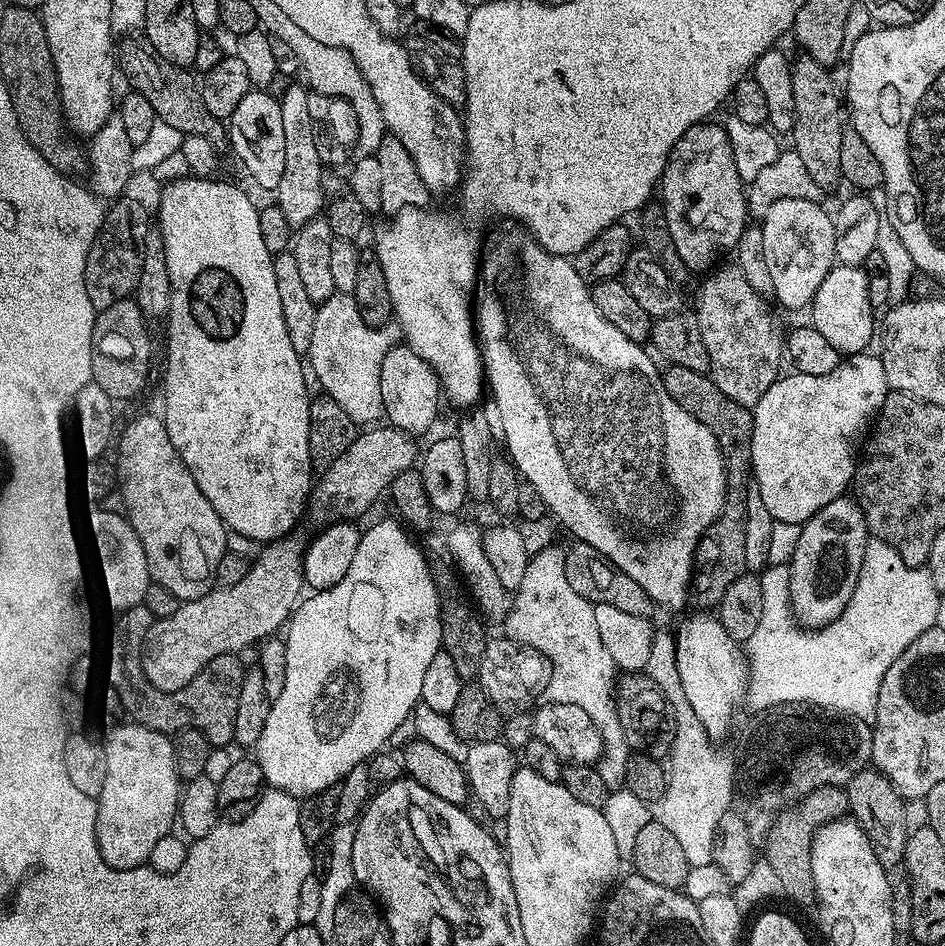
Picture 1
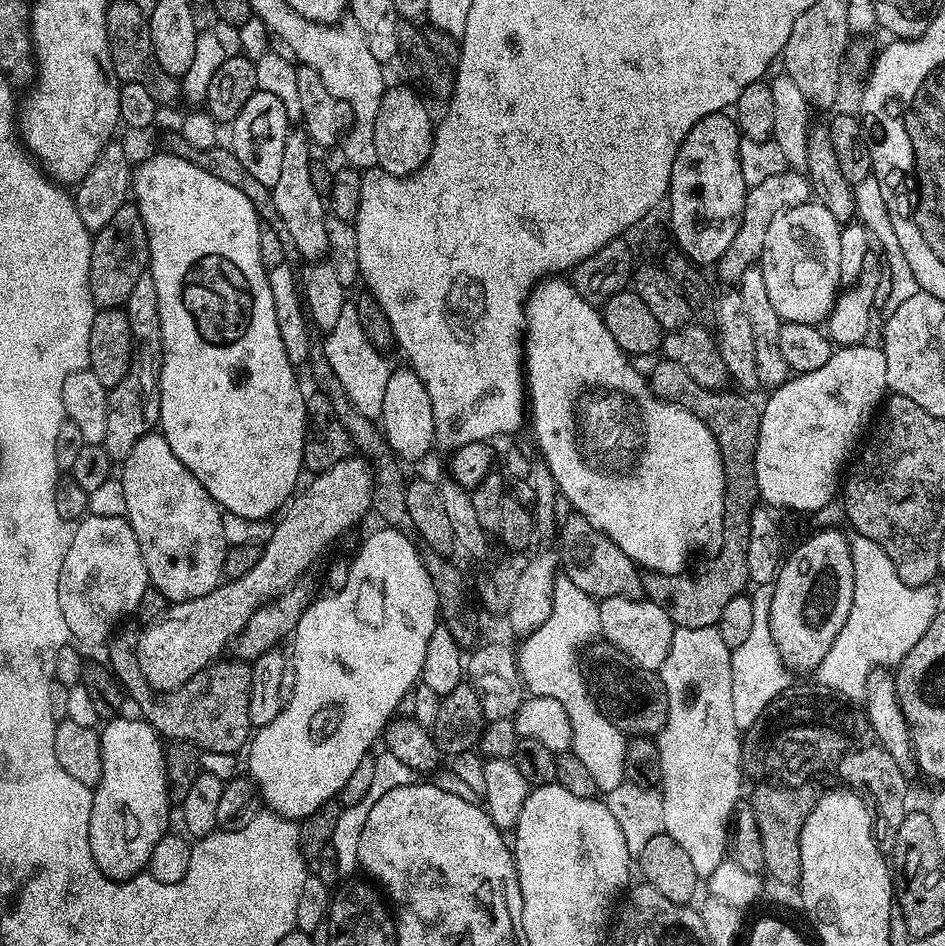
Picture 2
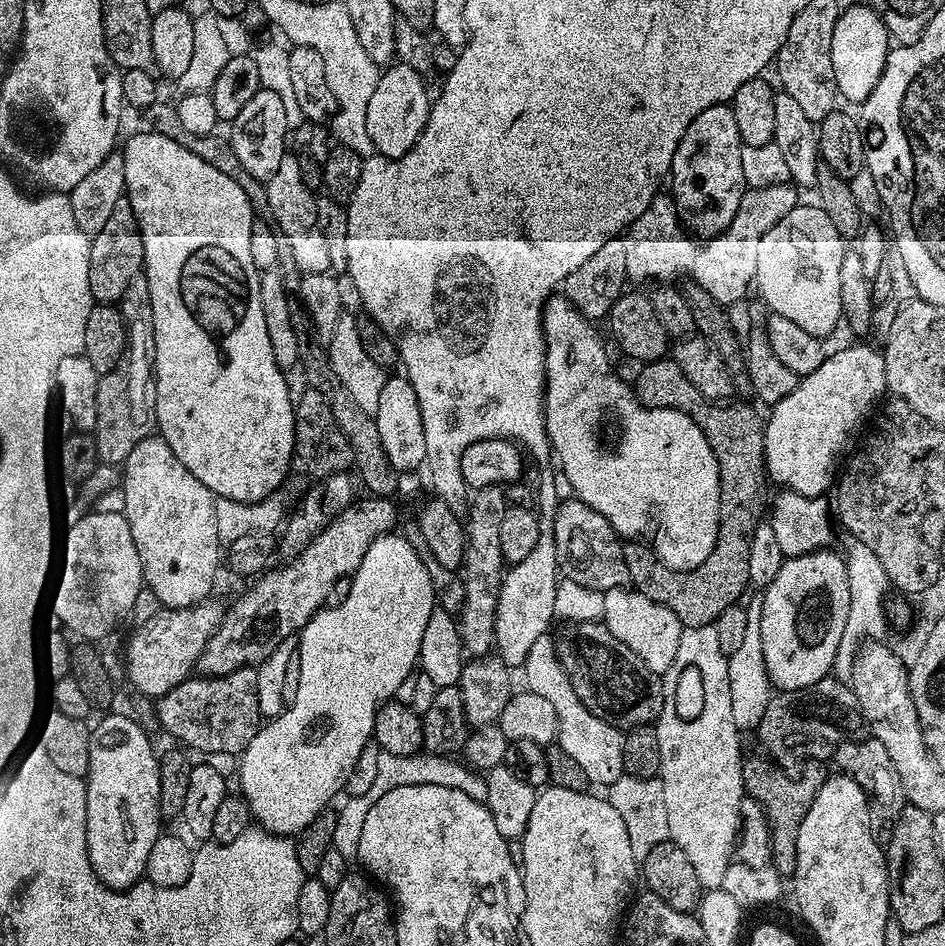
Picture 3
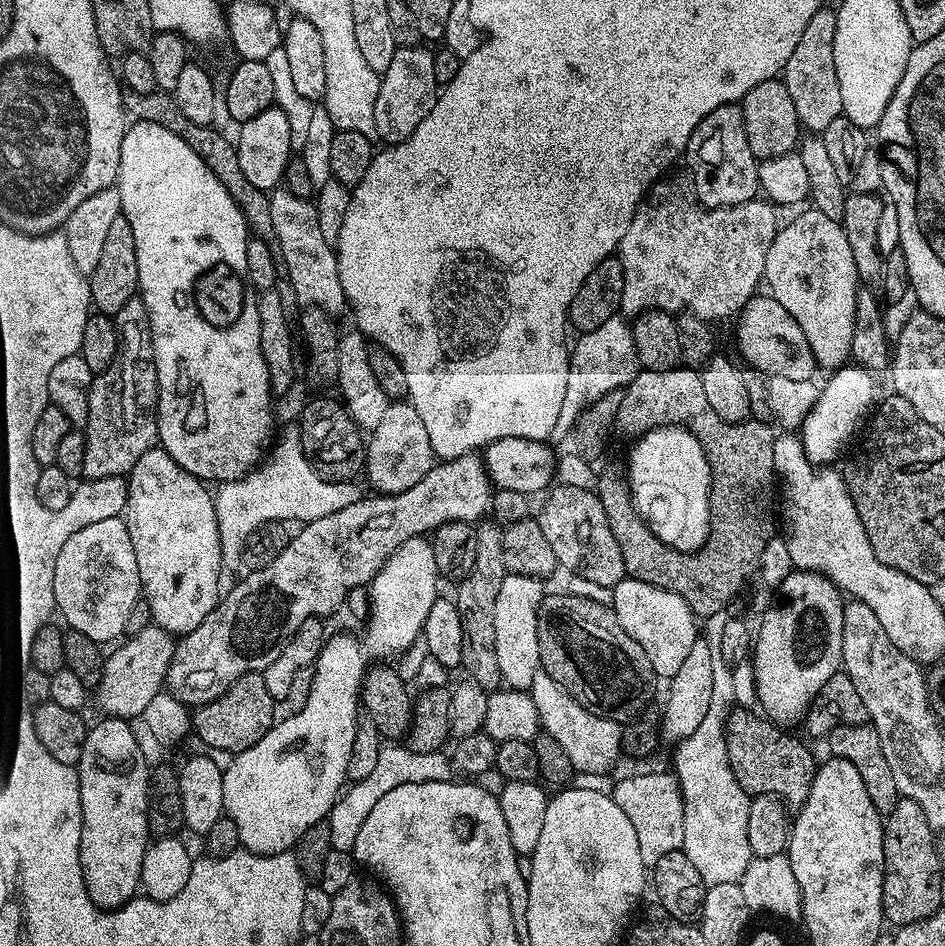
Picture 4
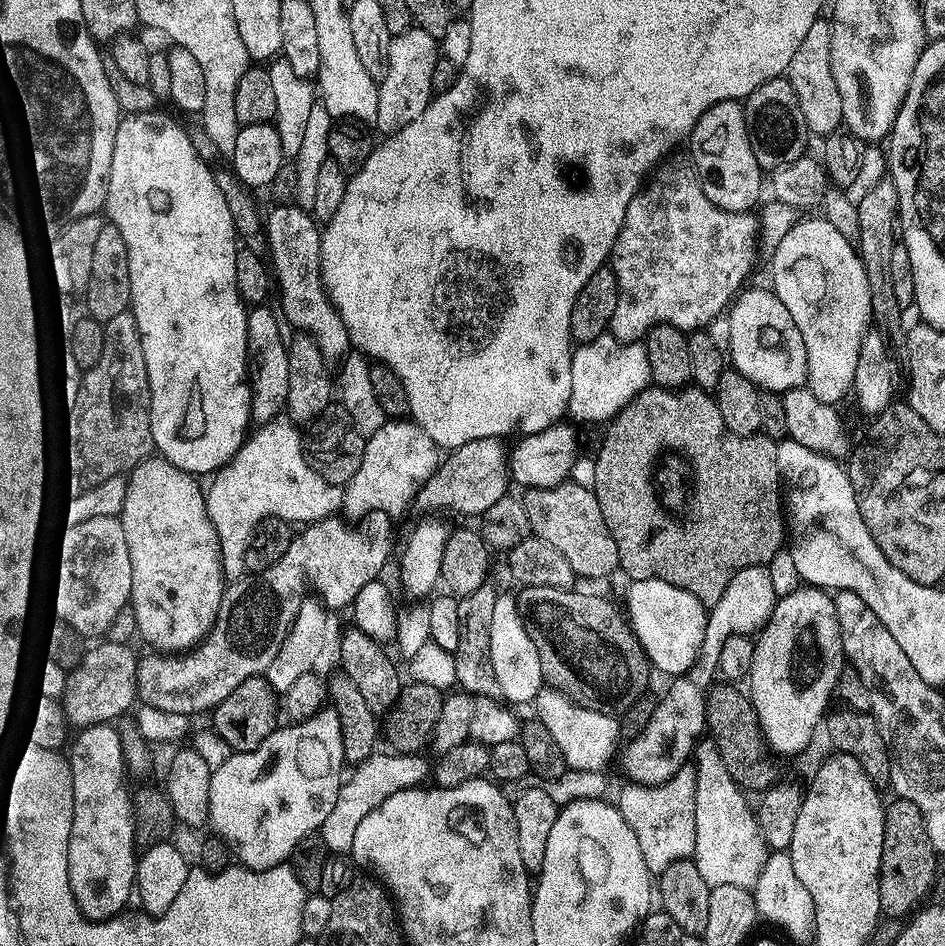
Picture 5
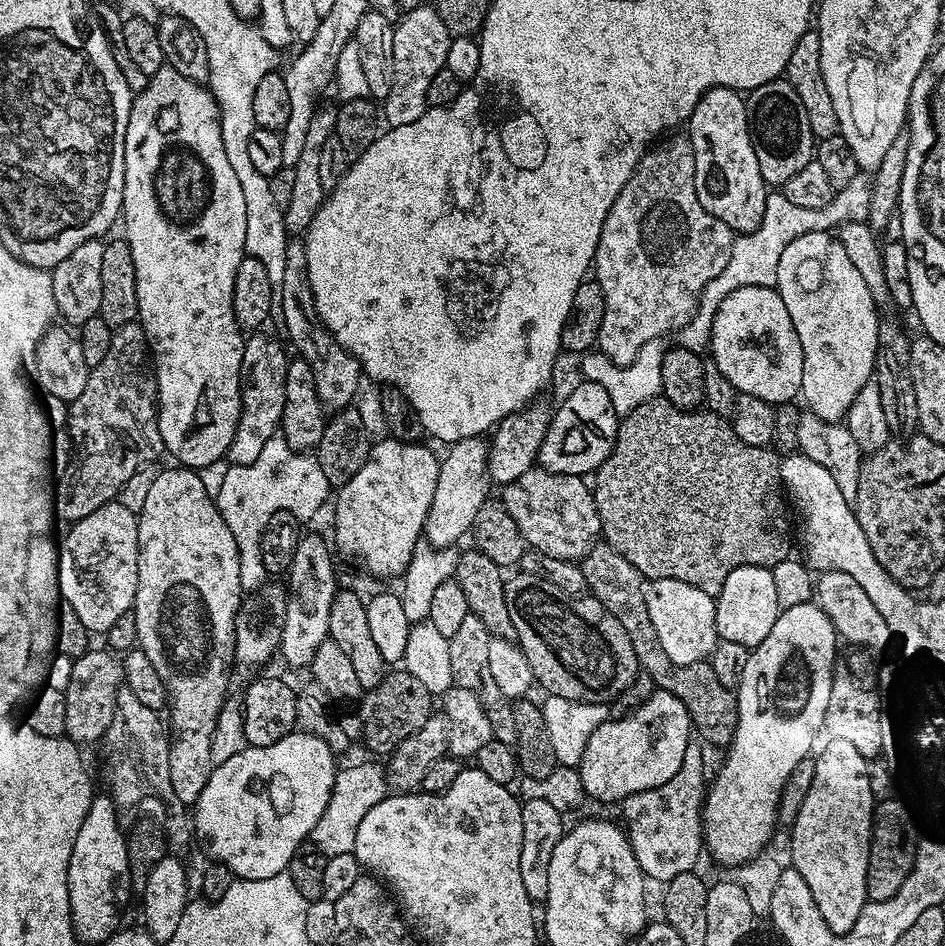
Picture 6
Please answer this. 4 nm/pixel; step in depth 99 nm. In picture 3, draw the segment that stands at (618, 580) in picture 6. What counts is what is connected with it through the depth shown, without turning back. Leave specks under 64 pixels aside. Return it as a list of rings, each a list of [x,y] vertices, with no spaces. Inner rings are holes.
[[[745,759],[744,762],[744,790],[760,804],[768,820],[770,850],[772,851],[771,865],[784,878],[791,877],[798,862],[798,830],[802,830],[802,818],[806,818],[806,810],[814,802],[816,792],[821,781],[795,780],[795,775],[789,774],[779,764],[771,759]]]

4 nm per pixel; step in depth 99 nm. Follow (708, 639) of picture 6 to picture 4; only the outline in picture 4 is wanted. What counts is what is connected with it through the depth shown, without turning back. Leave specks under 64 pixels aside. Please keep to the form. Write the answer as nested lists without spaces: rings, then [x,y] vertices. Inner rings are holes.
[[[631,578],[622,579],[614,585],[610,596],[612,613],[618,618],[622,630],[635,638],[642,650],[646,650],[646,658],[650,658],[650,666],[657,677],[671,678],[676,675],[698,638],[698,618],[690,606],[686,606],[686,602],[670,590]]]

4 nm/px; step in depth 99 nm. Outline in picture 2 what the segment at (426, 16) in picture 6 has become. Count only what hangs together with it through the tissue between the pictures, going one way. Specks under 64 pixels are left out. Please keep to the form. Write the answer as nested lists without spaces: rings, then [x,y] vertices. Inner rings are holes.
[[[385,87],[384,97],[378,106],[378,118],[374,118],[374,146],[378,149],[378,167],[392,170],[394,166],[413,168],[415,172],[423,168],[430,158],[434,119],[428,108],[408,88]]]

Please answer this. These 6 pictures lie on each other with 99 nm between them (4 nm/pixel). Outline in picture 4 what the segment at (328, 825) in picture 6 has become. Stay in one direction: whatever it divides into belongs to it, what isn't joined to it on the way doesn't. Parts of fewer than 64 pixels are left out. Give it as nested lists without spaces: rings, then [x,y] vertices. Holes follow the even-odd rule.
[[[384,746],[378,754],[378,762],[368,777],[355,781],[337,799],[330,813],[332,830],[332,847],[337,852],[351,852],[354,838],[358,838],[358,830],[366,822],[366,814],[374,810],[374,802],[382,798],[382,794],[390,794],[398,786],[406,786],[410,782],[442,782],[452,780],[454,776],[452,761],[443,751],[430,754],[418,754],[406,746]]]

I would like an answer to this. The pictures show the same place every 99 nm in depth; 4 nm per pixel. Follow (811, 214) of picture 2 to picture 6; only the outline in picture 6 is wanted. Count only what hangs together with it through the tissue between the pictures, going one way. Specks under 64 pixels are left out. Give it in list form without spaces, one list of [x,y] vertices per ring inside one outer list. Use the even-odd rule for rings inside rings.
[[[805,230],[794,242],[790,242],[782,250],[782,258],[778,258],[778,282],[775,287],[780,293],[782,302],[786,302],[786,311],[790,313],[790,322],[794,322],[794,330],[798,330],[798,342],[802,342],[802,386],[800,396],[808,403],[807,411],[824,419],[828,423],[840,422],[847,417],[854,398],[858,398],[858,390],[866,386],[873,379],[876,370],[876,351],[878,350],[878,326],[882,316],[878,314],[878,306],[874,298],[870,298],[870,290],[866,290],[866,282],[858,275],[858,269],[850,263],[846,250],[842,250],[839,239],[832,232],[818,232]]]

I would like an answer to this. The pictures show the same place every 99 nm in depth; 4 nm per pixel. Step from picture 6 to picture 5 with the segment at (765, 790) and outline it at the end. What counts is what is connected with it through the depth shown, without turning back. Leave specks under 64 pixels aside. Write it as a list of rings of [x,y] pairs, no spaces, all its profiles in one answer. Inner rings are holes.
[[[801,586],[788,596],[779,597],[773,612],[755,637],[755,642],[754,662],[746,677],[746,685],[760,723],[760,733],[771,751],[773,748],[784,756],[796,756],[811,742],[816,727],[819,724],[821,727],[830,708],[828,699],[837,691],[840,671],[846,667],[832,596],[823,588]]]

